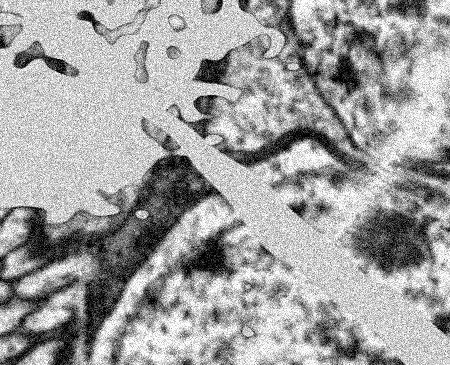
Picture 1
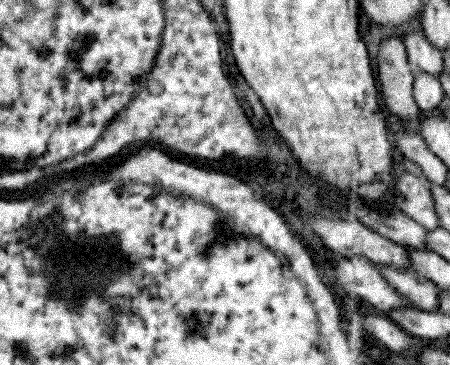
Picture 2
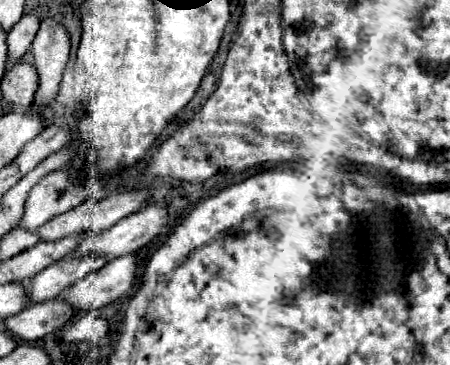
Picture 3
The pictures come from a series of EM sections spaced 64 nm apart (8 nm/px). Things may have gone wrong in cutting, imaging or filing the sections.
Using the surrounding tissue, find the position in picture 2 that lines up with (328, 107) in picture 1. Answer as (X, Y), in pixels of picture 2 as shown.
(122, 110)

